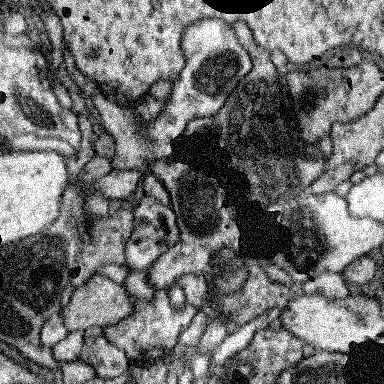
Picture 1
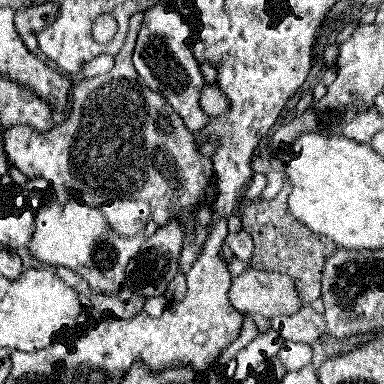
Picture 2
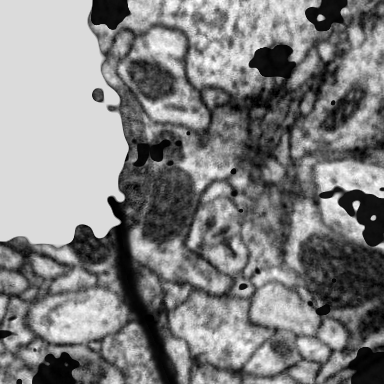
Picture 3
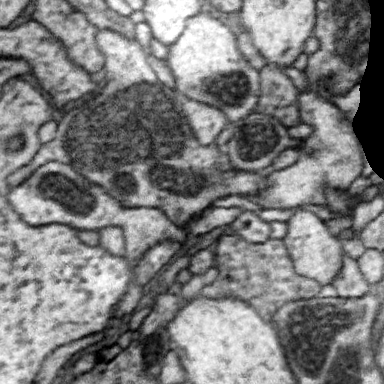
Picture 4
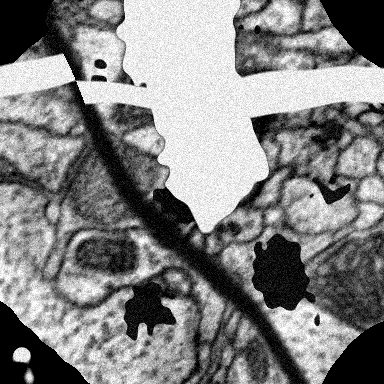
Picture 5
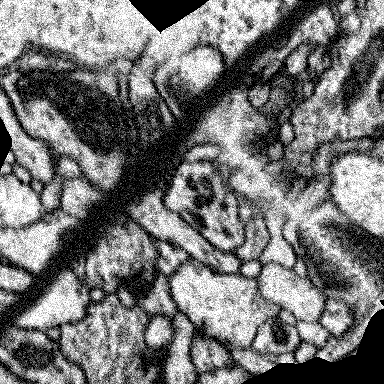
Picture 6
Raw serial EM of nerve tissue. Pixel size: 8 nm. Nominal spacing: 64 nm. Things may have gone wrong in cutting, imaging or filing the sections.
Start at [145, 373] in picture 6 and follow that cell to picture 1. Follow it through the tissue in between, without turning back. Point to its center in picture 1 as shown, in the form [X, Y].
[271, 352]

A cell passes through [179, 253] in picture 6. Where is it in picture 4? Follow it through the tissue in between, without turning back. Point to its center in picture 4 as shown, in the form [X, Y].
[289, 156]

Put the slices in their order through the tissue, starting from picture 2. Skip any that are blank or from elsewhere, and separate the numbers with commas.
2, 4, 5, 1, 3, 6

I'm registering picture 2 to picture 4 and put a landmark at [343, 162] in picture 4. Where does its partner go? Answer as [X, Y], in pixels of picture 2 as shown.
[195, 346]

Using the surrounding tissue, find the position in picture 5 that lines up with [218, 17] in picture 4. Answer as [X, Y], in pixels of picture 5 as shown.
[105, 27]

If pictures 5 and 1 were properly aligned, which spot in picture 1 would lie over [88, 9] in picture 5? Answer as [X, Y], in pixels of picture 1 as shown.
[381, 256]

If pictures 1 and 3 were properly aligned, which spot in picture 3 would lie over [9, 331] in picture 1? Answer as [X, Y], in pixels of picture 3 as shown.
[369, 333]

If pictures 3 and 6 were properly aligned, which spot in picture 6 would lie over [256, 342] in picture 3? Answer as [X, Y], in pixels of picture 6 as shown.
[259, 323]

